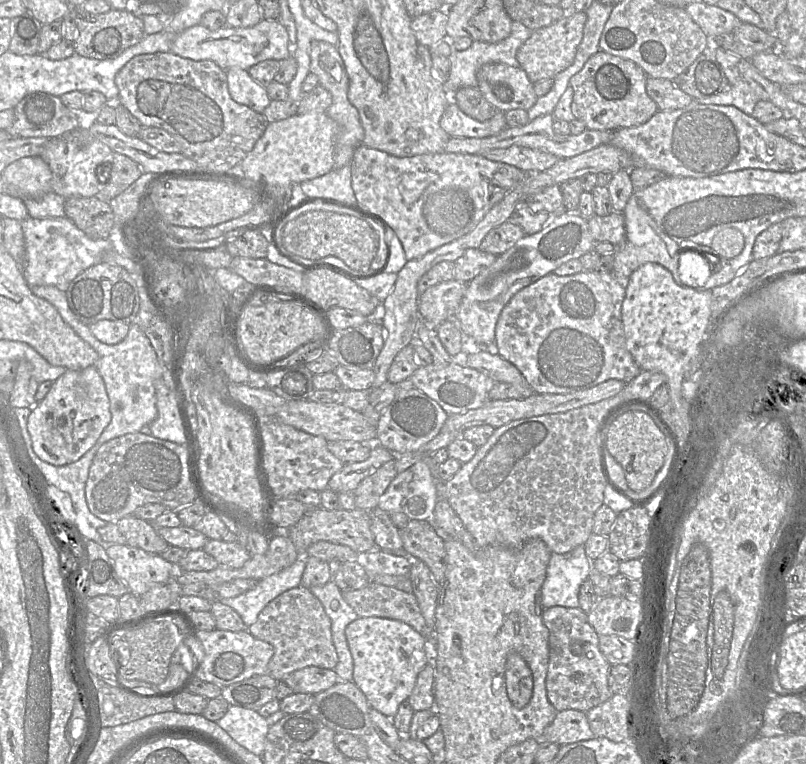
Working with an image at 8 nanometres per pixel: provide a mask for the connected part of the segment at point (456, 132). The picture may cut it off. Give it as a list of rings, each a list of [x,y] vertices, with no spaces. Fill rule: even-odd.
[[[456,103],[447,105],[440,126],[450,137],[457,138],[487,138],[508,127],[505,112],[498,111],[491,119],[480,122],[466,115]]]

